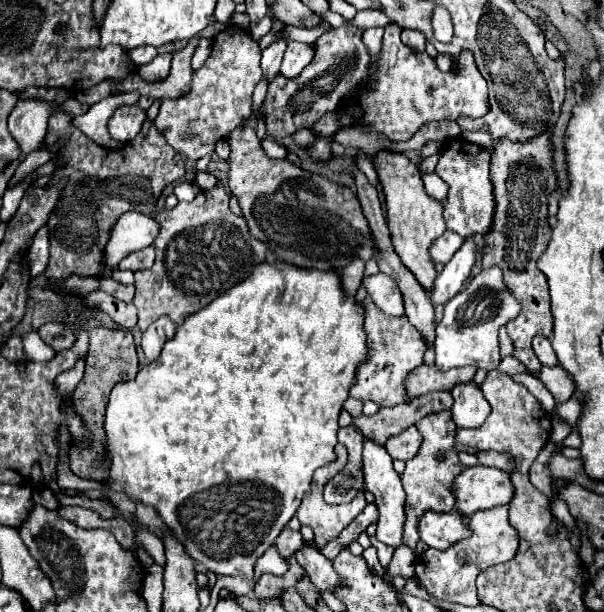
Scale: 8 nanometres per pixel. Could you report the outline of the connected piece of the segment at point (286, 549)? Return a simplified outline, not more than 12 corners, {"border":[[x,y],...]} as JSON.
{"border":[[291,528],[277,536],[281,556],[289,558],[303,546],[301,534]]}

